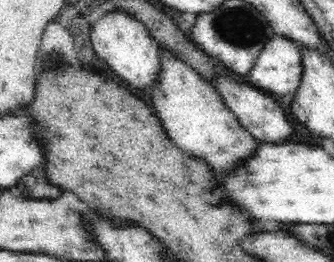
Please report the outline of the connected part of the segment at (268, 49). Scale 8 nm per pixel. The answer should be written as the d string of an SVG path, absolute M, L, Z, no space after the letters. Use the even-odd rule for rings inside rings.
M274 34L255 58L248 73L254 88L278 97L291 97L302 82L300 45L294 40Z

